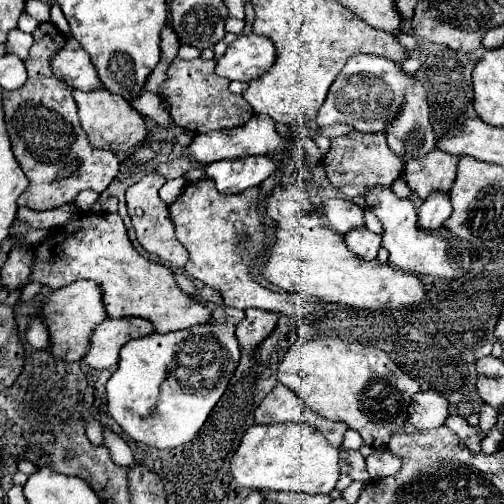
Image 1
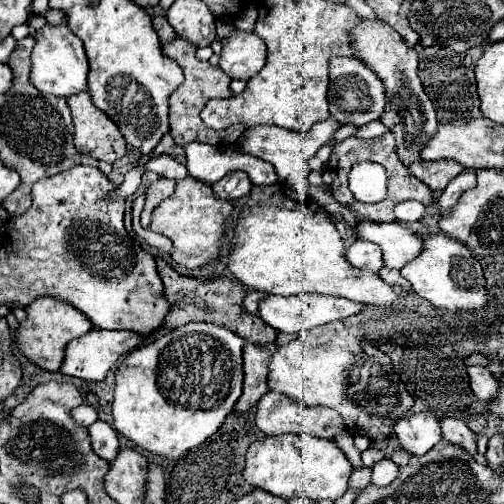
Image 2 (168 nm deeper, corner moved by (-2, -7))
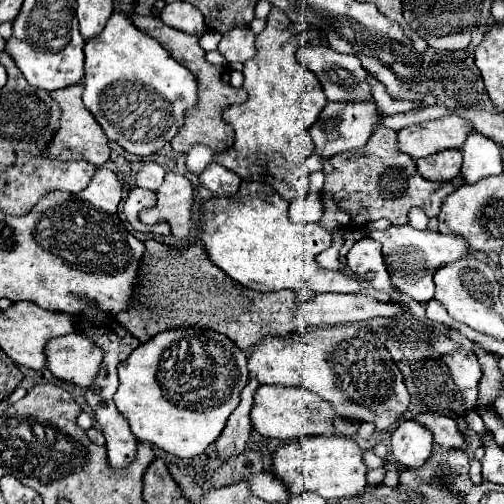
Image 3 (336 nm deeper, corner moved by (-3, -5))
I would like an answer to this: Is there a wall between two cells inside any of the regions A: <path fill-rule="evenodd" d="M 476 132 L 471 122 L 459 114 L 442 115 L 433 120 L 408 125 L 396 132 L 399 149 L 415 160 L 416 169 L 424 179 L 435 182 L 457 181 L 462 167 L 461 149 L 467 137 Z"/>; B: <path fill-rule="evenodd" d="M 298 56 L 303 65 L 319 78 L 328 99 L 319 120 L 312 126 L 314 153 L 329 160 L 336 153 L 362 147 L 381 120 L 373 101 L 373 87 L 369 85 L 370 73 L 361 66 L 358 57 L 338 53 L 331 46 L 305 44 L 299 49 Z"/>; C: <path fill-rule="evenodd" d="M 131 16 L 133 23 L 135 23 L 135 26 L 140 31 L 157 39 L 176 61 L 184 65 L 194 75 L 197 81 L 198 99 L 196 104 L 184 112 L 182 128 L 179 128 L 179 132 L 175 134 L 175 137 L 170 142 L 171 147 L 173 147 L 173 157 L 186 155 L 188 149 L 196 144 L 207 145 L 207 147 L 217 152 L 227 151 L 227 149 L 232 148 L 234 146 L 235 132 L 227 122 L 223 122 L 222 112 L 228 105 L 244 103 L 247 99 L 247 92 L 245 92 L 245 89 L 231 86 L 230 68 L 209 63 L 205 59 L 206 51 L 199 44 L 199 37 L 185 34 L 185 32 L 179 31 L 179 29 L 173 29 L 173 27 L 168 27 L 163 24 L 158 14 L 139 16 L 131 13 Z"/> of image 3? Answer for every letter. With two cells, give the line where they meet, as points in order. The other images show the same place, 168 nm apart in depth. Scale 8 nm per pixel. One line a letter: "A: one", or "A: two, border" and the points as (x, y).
A: two, border (459, 150), (450, 148), (415, 160)
B: two, border (372, 100), (365, 102), (328, 102)
C: one

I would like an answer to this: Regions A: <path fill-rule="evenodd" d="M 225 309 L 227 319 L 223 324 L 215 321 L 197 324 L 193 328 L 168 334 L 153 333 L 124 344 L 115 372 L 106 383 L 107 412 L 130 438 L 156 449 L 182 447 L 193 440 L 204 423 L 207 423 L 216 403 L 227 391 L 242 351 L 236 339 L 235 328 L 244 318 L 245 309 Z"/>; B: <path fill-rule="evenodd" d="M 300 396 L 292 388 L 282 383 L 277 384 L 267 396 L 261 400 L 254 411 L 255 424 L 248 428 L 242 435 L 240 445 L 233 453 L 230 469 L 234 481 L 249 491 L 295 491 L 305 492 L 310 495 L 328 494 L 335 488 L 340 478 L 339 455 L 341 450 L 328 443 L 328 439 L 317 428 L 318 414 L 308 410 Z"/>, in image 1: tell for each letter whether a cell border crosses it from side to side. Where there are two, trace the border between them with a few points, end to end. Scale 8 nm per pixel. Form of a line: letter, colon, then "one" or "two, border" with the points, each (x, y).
A: one
B: two, border (255, 423), (271, 424), (283, 421), (300, 421), (312, 426)

